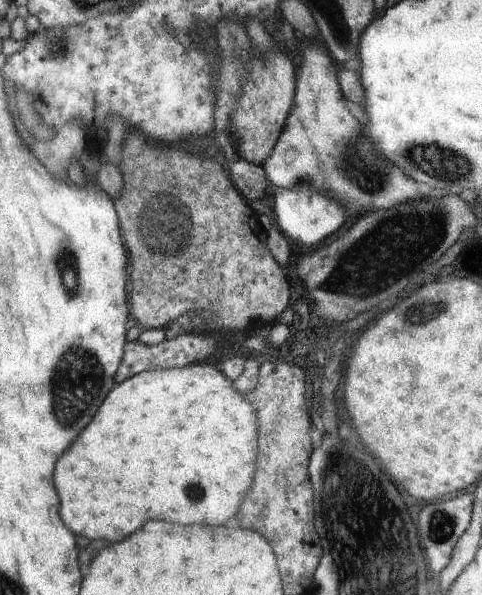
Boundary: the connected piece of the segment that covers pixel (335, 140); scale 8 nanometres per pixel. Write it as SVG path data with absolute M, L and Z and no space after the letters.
M317 39L311 43L305 42L303 52L305 60L297 80L295 105L289 114L280 141L277 142L268 161L263 163L268 179L283 190L292 190L301 184L313 183L314 188L317 187L319 191L329 191L329 195L333 195L334 200L345 203L345 207L363 213L371 209L383 209L383 211L395 209L401 205L416 204L420 200L425 200L426 196L419 189L418 181L401 170L397 164L384 158L374 148L374 143L361 133L363 125L347 109L349 105L345 103L347 99L340 86L337 67L325 43Z

